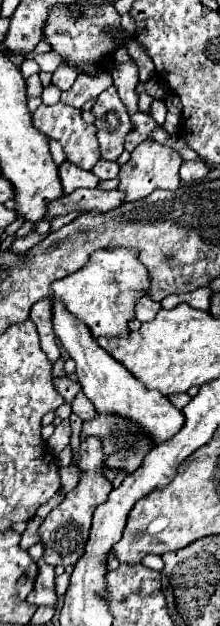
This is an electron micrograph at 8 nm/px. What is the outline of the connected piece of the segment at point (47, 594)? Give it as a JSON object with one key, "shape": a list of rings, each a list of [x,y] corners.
{"shape":[[[44,559],[38,561],[38,577],[32,593],[28,595],[28,603],[36,607],[56,607],[58,595],[56,595],[56,575],[54,567],[48,565]]]}

